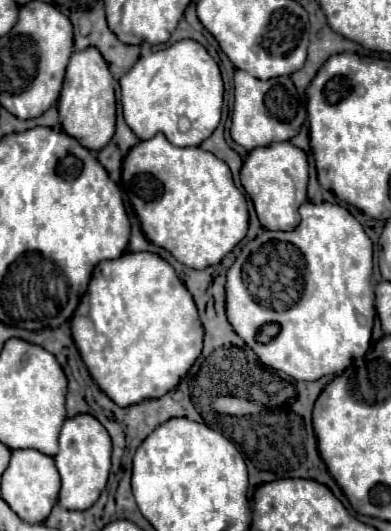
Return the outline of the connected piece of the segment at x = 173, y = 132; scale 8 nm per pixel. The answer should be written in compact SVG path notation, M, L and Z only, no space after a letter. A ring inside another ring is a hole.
M182 39L172 47L140 57L120 79L120 89L124 119L138 139L152 139L156 133L164 133L176 147L196 147L220 123L224 95L220 69L208 51L192 39Z

